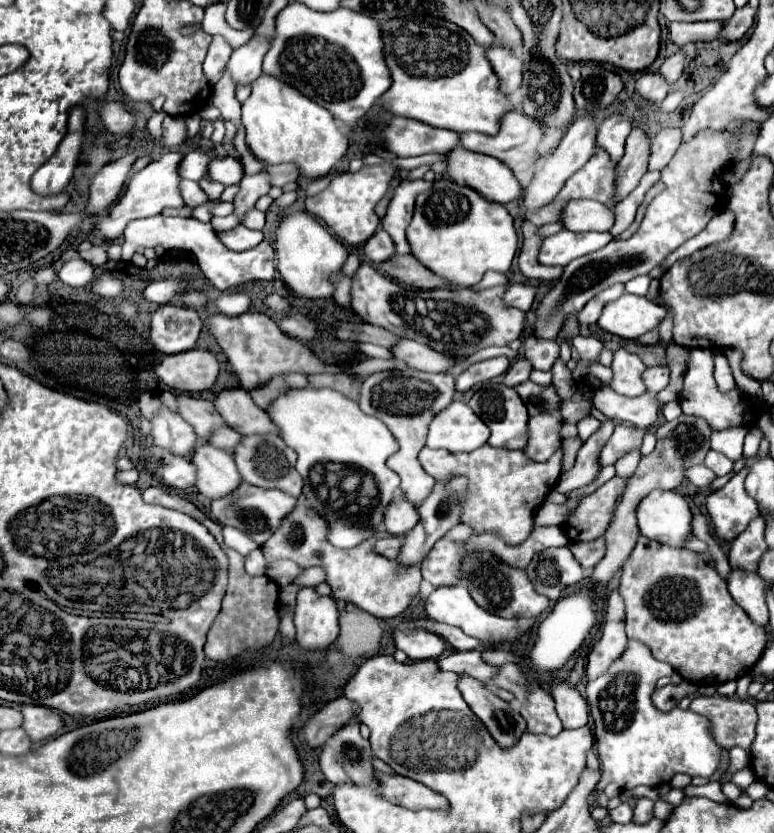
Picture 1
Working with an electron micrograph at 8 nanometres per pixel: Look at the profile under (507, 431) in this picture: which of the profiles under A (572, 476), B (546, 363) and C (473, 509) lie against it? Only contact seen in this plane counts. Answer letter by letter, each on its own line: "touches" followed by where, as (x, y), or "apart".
A: apart
B: apart
C: touches (504, 448)

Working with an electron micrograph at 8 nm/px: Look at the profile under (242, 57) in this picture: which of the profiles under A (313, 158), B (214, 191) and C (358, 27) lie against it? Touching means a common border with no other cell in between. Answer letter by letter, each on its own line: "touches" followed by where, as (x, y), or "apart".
A: touches (255, 78)
B: apart
C: touches (264, 56)

